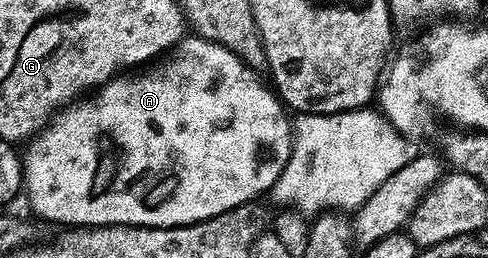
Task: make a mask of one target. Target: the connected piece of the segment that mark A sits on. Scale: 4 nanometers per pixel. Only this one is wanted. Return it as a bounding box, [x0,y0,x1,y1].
[23,36,295,230]

